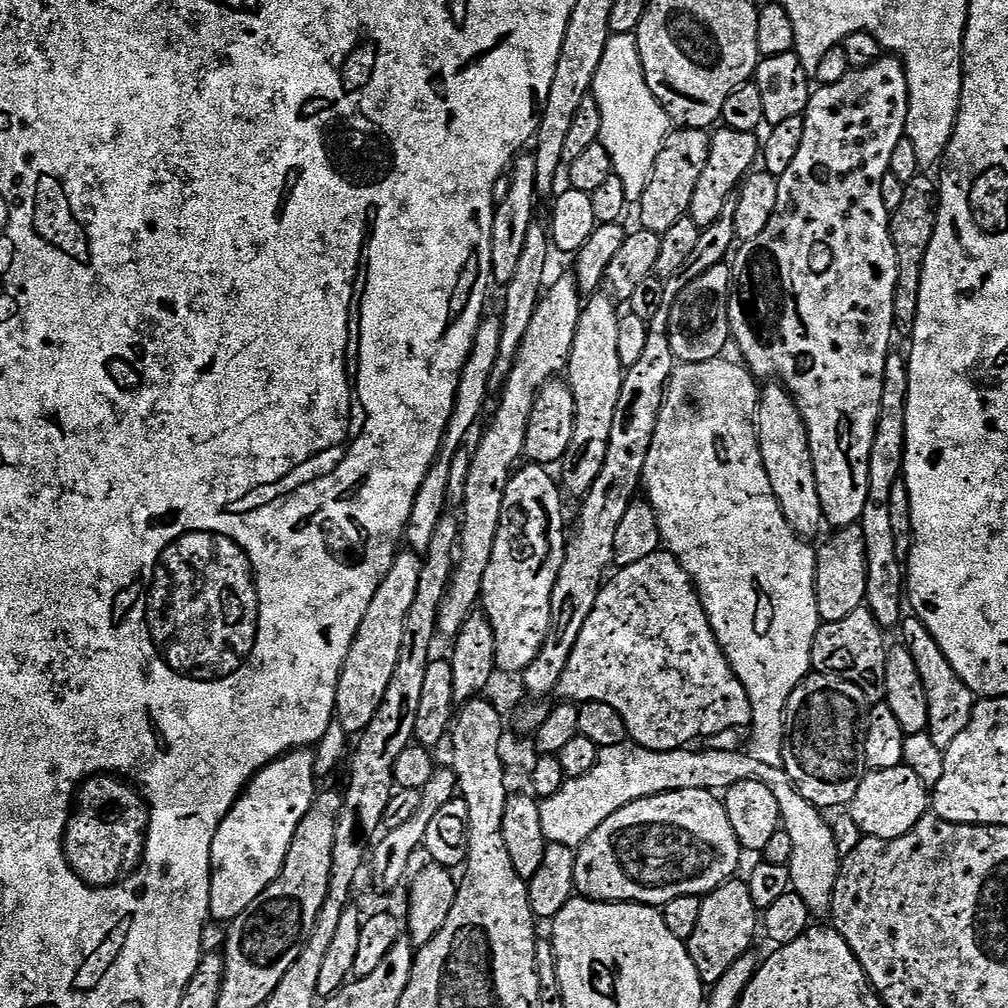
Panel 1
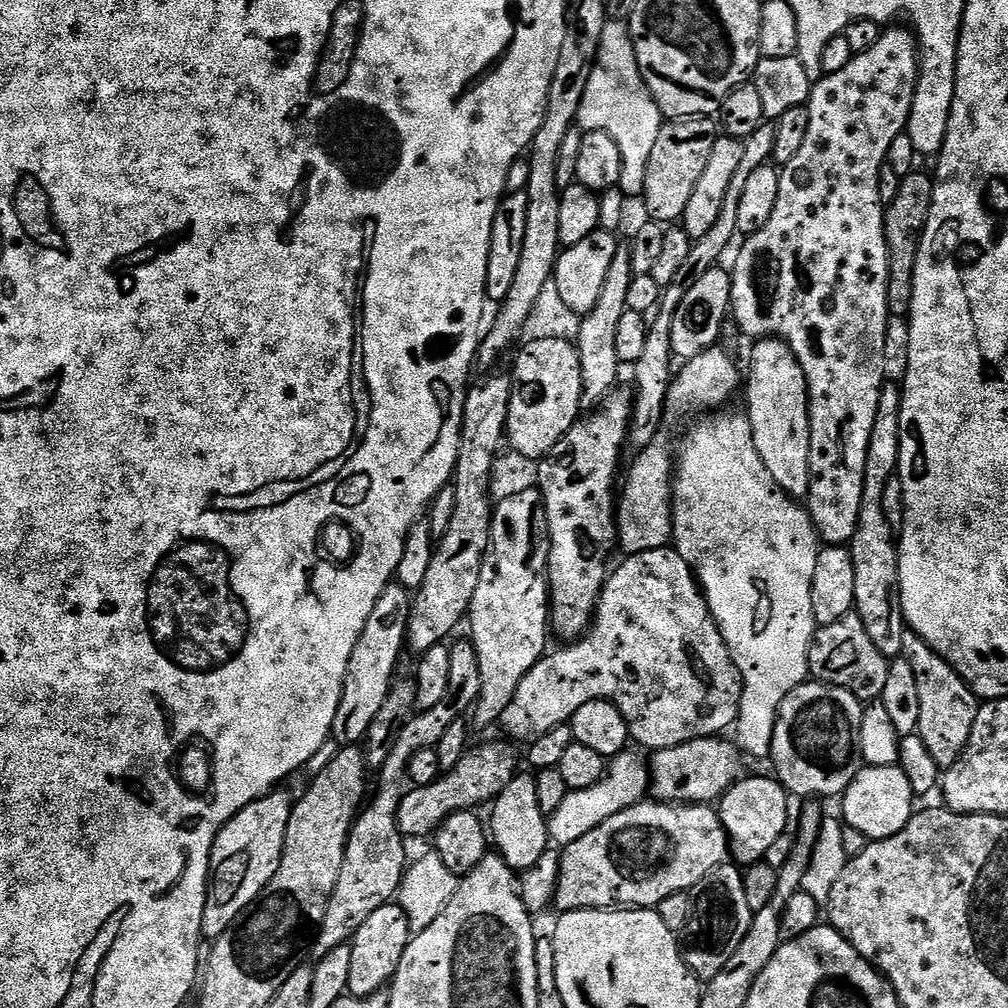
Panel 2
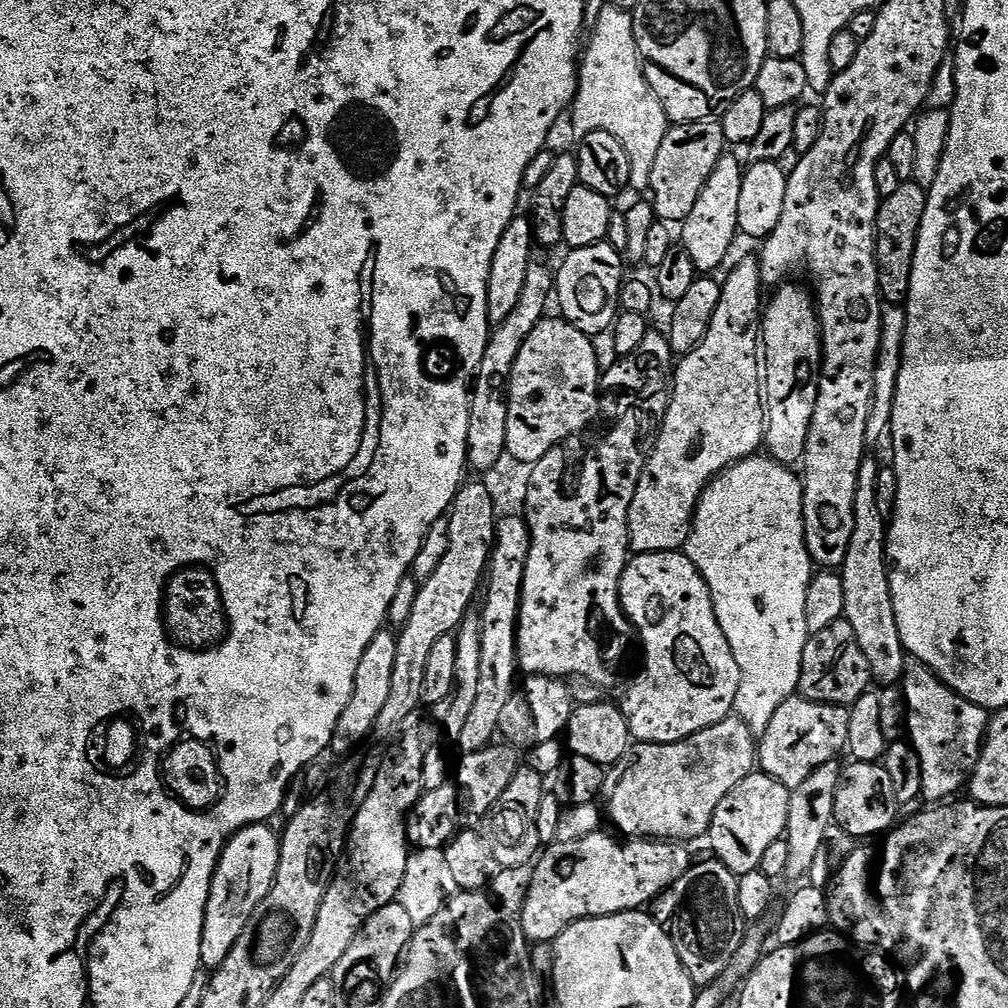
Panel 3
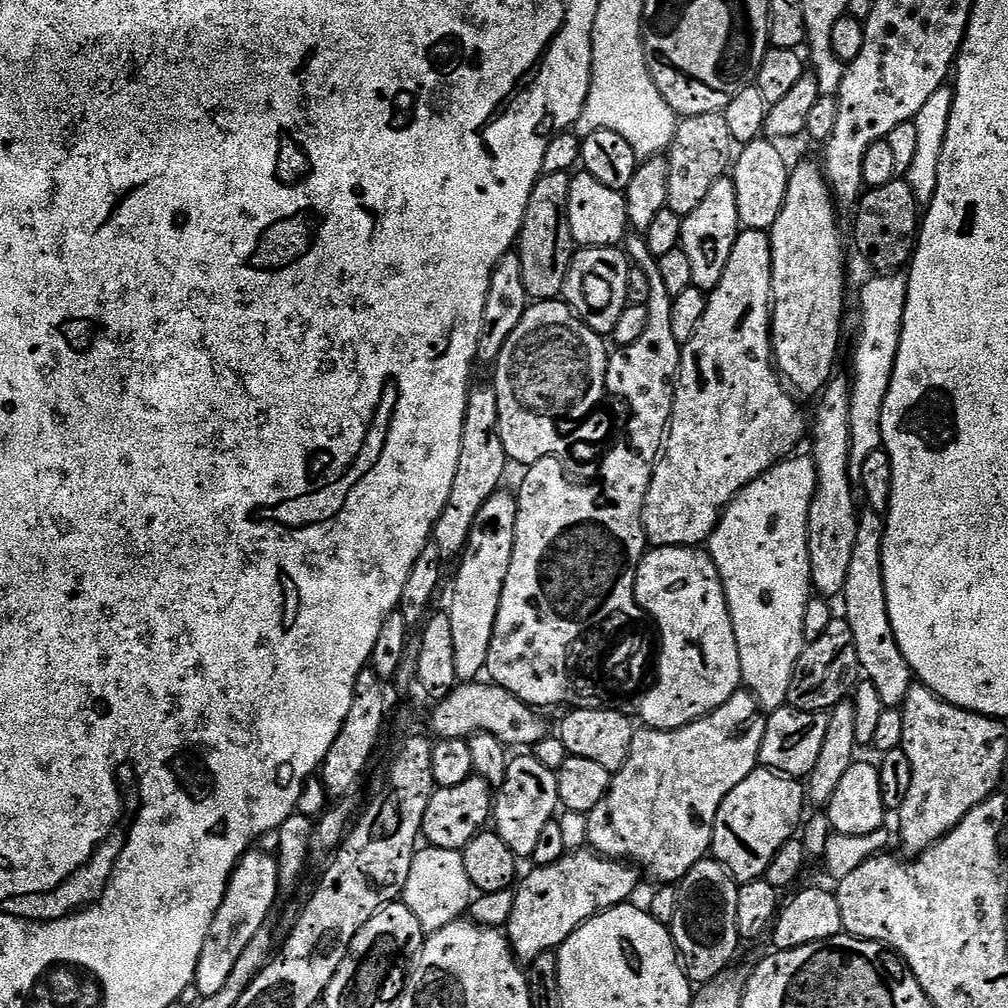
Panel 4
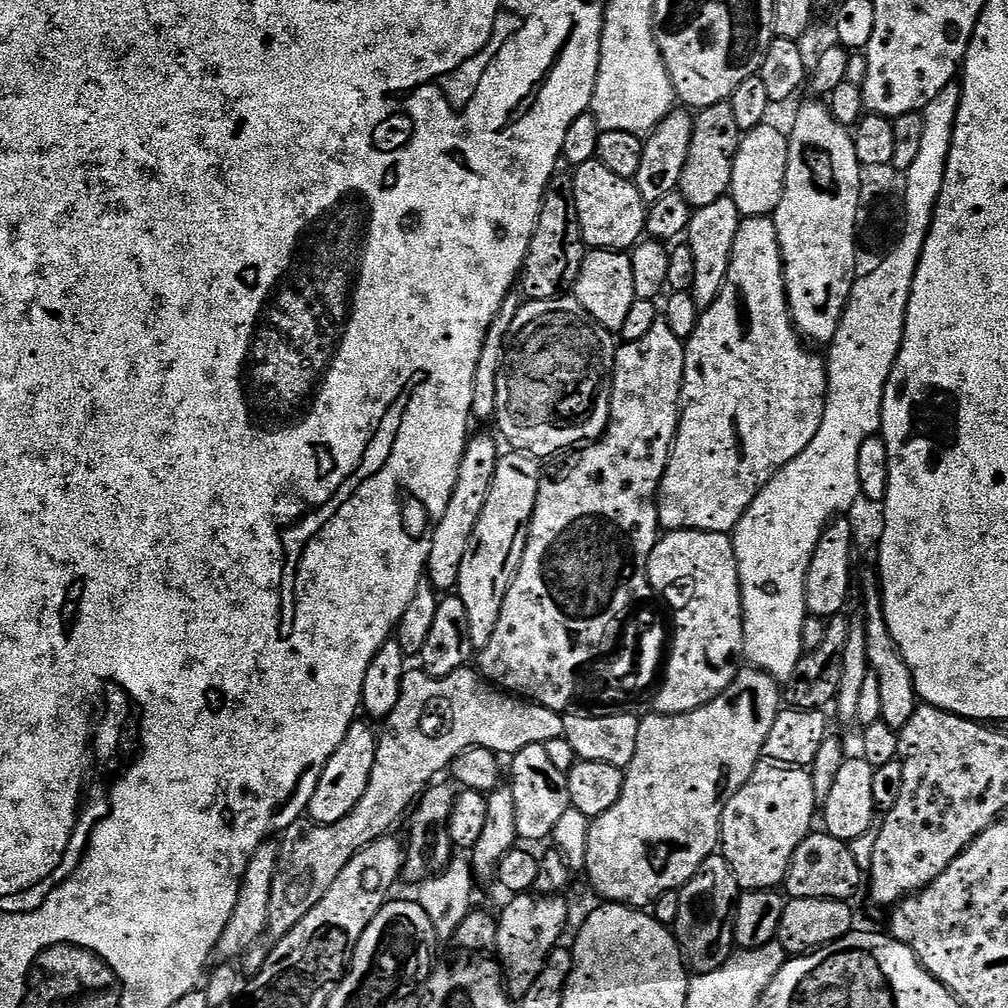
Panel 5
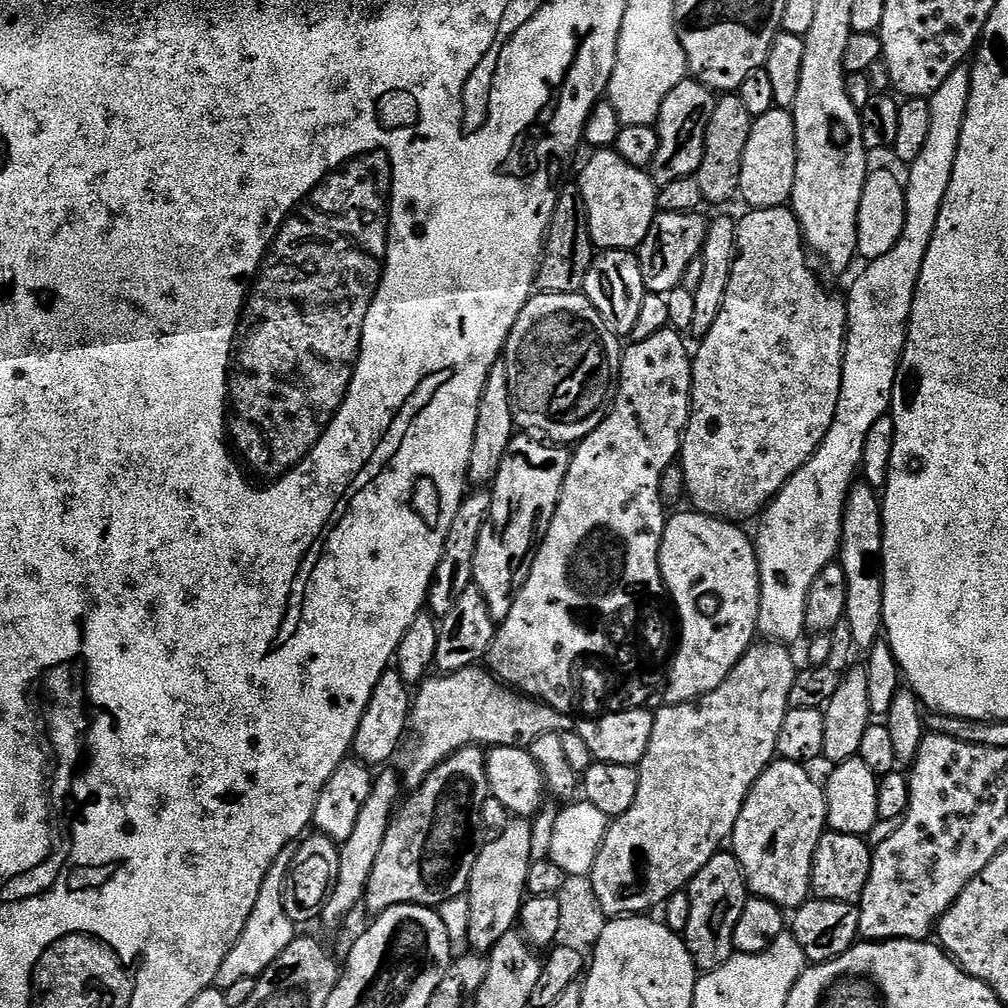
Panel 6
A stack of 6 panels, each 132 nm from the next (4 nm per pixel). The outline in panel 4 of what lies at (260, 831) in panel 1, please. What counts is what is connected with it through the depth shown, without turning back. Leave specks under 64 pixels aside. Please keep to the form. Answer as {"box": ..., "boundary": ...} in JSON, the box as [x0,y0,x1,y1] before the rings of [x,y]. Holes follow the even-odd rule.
{"box":[194,850,280,997],"boundary":[[[249,850],[228,879],[222,906],[218,906],[218,914],[214,914],[210,934],[206,934],[206,942],[198,958],[194,988],[200,991],[201,997],[218,994],[218,990],[226,986],[230,974],[234,974],[234,966],[242,950],[246,950],[249,942],[254,942],[254,934],[258,934],[258,930],[269,923],[268,915],[276,904],[276,896],[280,895],[280,865],[277,857],[263,850]]]}

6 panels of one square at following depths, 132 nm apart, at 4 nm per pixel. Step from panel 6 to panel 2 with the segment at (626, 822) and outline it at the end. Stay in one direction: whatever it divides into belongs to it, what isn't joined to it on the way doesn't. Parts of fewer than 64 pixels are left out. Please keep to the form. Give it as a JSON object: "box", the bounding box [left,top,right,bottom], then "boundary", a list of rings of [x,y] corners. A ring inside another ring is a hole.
{"box":[650,736,742,804],"boundary":[[[703,736],[701,740],[691,740],[673,748],[653,751],[650,756],[650,792],[657,801],[676,804],[708,804],[719,801],[720,797],[736,783],[740,772],[742,753],[731,739],[720,736]]]}

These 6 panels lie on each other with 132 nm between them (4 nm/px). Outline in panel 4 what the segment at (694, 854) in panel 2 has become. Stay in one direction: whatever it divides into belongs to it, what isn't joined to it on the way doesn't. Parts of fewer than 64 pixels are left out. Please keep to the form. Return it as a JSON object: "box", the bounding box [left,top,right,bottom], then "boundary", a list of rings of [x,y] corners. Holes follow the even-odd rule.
{"box":[506,850,641,962],"boundary":[[[572,850],[555,864],[536,866],[532,870],[515,889],[514,910],[506,925],[512,952],[521,962],[534,961],[542,954],[559,949],[591,916],[631,901],[641,876],[625,861],[607,859],[595,850]]]}

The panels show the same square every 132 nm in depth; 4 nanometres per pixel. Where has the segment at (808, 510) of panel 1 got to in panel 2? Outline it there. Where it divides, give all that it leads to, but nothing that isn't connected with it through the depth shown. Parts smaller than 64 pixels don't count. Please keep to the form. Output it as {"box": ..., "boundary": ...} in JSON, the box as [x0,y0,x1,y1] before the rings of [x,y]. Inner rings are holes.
{"box":[746,338,810,498],"boundary":[[[769,338],[751,345],[752,365],[746,368],[748,409],[746,415],[752,427],[754,446],[770,470],[770,478],[793,498],[807,497],[810,478],[810,414],[808,413],[808,379],[782,340]]]}

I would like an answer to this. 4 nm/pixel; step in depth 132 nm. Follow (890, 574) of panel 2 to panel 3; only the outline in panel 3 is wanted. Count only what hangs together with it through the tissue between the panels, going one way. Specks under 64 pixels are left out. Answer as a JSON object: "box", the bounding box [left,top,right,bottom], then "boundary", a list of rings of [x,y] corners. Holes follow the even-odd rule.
{"box":[839,458,909,686],"boundary":[[[865,458],[860,464],[854,498],[854,538],[850,538],[850,550],[846,550],[846,558],[839,573],[846,589],[844,619],[850,622],[850,626],[854,626],[858,646],[862,646],[866,662],[870,662],[873,681],[880,686],[896,686],[904,679],[904,667],[909,655],[904,651],[904,643],[898,634],[888,581],[888,524],[878,510],[877,499],[880,470],[881,465],[875,464],[872,458]]]}

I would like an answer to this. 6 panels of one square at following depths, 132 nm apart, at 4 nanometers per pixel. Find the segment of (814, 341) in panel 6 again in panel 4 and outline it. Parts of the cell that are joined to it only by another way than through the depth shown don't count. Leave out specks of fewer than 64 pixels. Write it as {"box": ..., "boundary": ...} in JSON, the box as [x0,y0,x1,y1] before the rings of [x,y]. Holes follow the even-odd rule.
{"box":[642,228,806,548],"boundary":[[[758,228],[741,231],[734,242],[734,250],[730,250],[730,262],[726,262],[726,274],[722,274],[722,282],[718,282],[718,286],[707,293],[707,297],[706,314],[702,314],[702,322],[698,322],[698,330],[694,338],[690,338],[690,342],[683,345],[680,353],[680,374],[675,381],[676,397],[672,403],[672,419],[666,429],[666,447],[662,453],[662,459],[656,465],[650,482],[650,490],[646,490],[646,502],[642,506],[644,534],[652,548],[686,548],[703,545],[712,535],[728,503],[747,484],[754,482],[754,478],[758,478],[781,460],[789,459],[799,449],[796,447],[799,446],[800,439],[803,436],[805,439],[806,436],[804,416],[796,405],[797,397],[788,396],[789,389],[782,383],[782,377],[772,355],[772,238],[767,231]]]}

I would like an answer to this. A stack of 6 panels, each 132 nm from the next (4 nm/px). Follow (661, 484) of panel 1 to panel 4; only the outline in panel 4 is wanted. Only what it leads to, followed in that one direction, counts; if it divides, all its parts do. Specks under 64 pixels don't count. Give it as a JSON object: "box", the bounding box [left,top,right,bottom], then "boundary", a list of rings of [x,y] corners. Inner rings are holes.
{"box":[706,455,816,714],"boundary":[[[800,455],[781,460],[754,478],[754,482],[747,484],[728,503],[706,541],[706,551],[712,557],[724,584],[734,638],[738,642],[740,679],[743,687],[755,696],[760,707],[768,714],[777,712],[788,704],[790,682],[806,643],[804,619],[810,593],[813,591],[808,553],[808,515],[816,493],[816,463],[812,461],[811,455]]]}

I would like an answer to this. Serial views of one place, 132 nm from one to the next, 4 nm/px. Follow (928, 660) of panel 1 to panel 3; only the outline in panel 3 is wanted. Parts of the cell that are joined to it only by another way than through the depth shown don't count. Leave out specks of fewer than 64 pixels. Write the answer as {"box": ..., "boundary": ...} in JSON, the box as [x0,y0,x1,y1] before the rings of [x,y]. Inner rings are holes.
{"box":[902,657,989,802],"boundary":[[[908,657],[902,691],[908,705],[907,735],[922,766],[922,796],[928,802],[944,802],[967,785],[970,773],[980,761],[980,750],[988,730],[989,709],[979,708],[946,686],[918,658]]]}

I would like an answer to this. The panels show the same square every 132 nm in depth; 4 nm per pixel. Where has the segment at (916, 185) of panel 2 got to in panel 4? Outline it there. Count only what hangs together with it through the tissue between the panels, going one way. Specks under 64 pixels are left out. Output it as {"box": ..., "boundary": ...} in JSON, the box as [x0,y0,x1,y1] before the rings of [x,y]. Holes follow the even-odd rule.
{"box":[855,178,922,274],"boundary":[[[897,178],[886,186],[869,188],[855,205],[856,248],[876,274],[900,274],[912,263],[922,223],[922,205],[914,198],[907,179]]]}

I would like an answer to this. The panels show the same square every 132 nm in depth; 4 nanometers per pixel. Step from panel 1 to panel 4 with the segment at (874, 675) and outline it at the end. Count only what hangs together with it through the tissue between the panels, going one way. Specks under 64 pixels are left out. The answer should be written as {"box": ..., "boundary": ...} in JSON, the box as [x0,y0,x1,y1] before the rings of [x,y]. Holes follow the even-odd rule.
{"box":[788,618,861,712],"boundary":[[[834,618],[830,626],[826,626],[826,634],[822,634],[822,638],[805,643],[790,682],[788,704],[807,712],[828,712],[853,695],[861,676],[854,630],[850,630],[847,619]]]}

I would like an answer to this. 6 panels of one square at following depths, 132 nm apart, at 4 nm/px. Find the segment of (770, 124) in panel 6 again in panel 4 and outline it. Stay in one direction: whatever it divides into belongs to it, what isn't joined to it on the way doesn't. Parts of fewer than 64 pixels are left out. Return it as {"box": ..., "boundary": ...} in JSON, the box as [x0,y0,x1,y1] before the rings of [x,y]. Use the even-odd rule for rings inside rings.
{"box":[730,138,790,230],"boundary":[[[767,138],[751,140],[739,149],[735,157],[730,175],[738,194],[738,218],[745,229],[771,230],[784,208],[790,164],[776,148],[779,147]]]}

